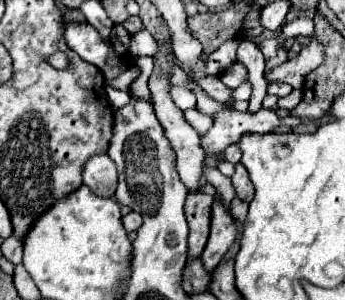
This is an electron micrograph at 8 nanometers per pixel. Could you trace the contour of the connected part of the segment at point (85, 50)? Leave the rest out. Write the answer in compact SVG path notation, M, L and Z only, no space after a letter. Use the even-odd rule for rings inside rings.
M63 19L63 27L65 27L65 43L69 45L69 49L73 49L83 61L93 63L95 67L99 67L107 79L117 77L119 71L105 67L105 57L109 53L109 45L101 39L101 35L95 31L93 25L89 23L69 23Z

